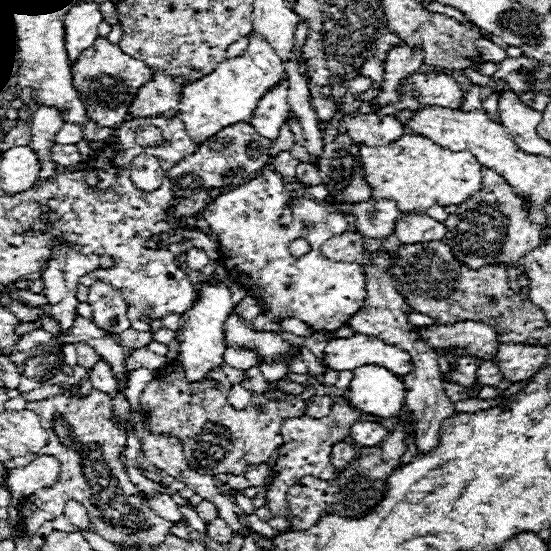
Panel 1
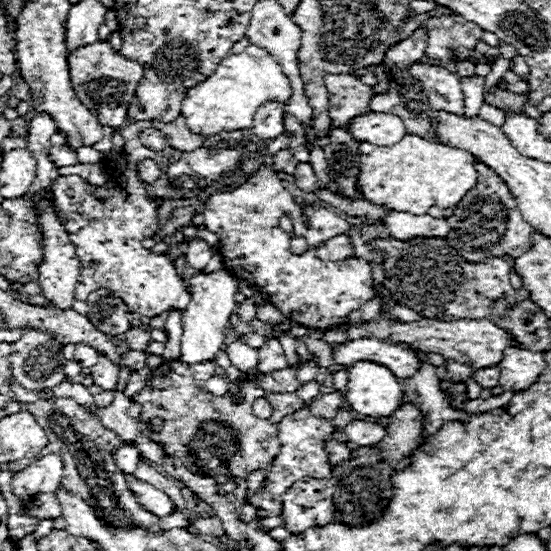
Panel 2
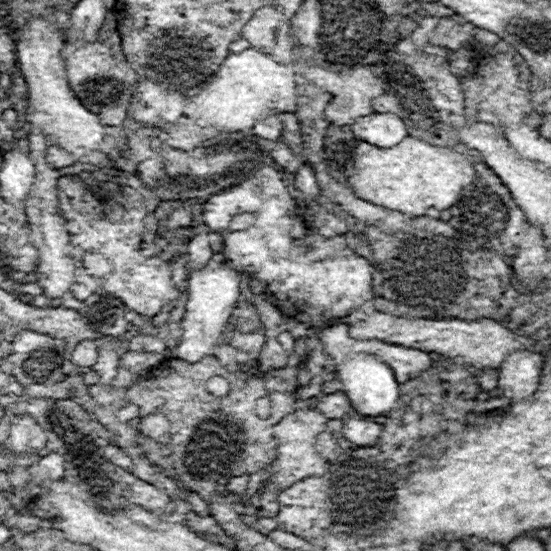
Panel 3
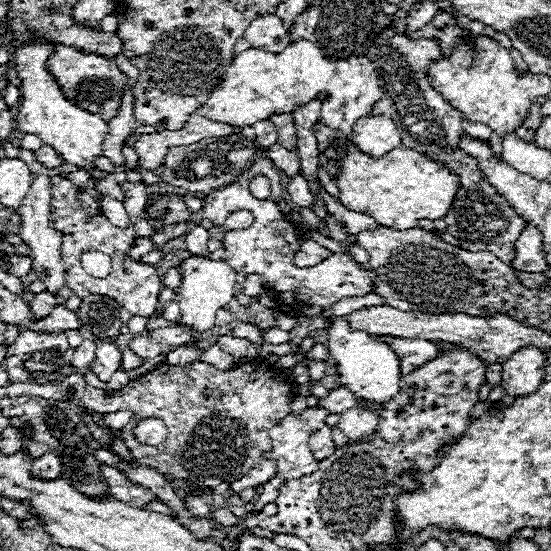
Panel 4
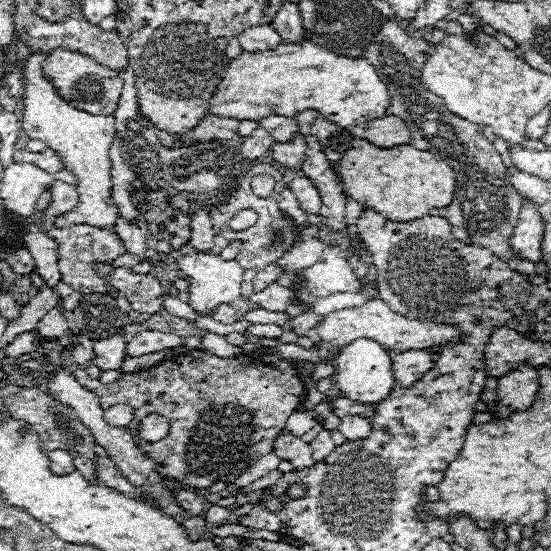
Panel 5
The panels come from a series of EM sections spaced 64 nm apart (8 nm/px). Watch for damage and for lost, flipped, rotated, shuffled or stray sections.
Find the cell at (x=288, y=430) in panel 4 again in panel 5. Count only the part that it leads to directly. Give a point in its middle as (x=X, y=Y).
(x=288, y=447)

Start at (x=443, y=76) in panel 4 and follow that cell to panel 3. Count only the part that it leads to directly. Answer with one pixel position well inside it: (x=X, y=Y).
(x=500, y=92)

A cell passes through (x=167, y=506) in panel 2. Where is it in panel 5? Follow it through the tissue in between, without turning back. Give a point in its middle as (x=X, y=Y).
(x=109, y=475)

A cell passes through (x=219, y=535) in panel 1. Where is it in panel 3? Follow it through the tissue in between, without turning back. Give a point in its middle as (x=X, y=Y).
(x=200, y=524)

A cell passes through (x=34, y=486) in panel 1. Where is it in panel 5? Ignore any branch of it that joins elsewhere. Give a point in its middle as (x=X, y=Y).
(x=61, y=463)

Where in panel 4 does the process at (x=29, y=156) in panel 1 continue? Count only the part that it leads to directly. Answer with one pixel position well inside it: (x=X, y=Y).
(x=11, y=181)

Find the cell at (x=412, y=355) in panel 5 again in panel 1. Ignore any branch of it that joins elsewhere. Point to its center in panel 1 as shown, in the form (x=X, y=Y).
(x=342, y=354)

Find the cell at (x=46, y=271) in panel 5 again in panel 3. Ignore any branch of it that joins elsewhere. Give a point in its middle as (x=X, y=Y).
(x=56, y=274)

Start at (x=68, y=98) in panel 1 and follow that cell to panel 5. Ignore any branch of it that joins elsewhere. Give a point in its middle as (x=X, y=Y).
(x=82, y=141)

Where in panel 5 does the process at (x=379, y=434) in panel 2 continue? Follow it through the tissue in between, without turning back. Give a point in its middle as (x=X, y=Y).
(x=356, y=428)

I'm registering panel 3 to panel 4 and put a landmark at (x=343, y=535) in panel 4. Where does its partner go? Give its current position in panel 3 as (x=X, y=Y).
(x=349, y=537)

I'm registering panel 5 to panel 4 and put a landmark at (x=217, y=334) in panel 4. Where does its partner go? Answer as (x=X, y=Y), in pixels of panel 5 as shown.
(x=226, y=329)

